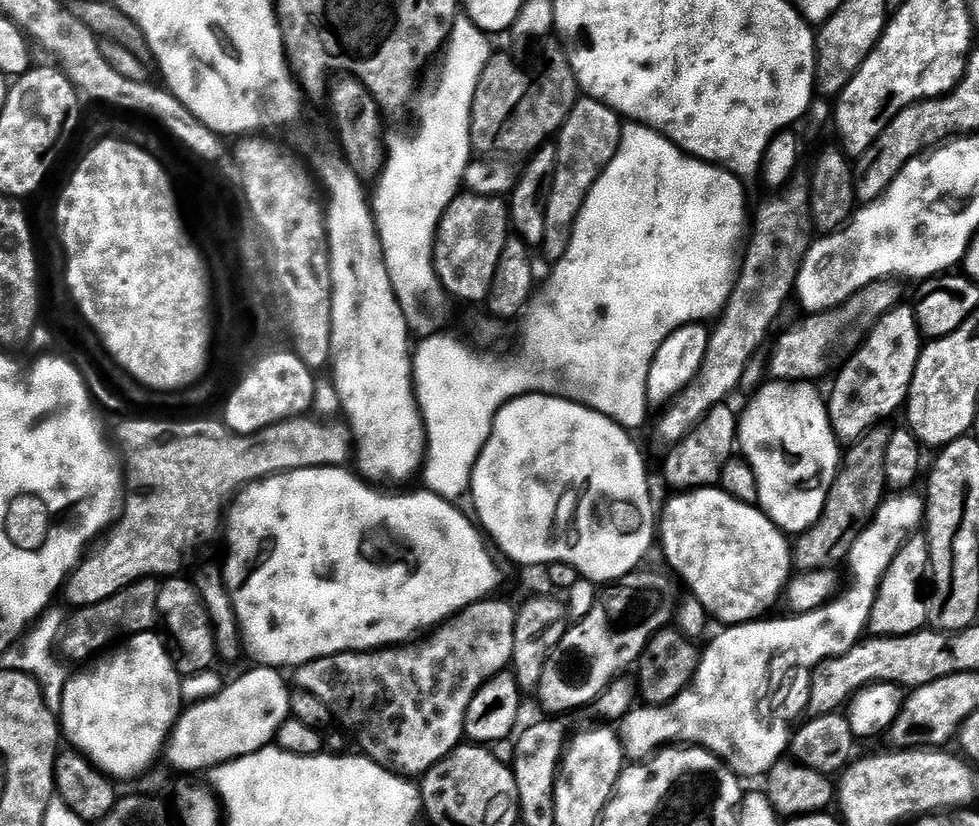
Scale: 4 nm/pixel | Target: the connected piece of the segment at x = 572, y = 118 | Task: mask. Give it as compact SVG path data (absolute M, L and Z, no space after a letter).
M593 98L577 99L566 122L558 133L558 162L552 175L552 190L544 205L544 243L542 251L552 262L562 259L568 249L568 238L576 224L578 214L607 164L616 157L624 124L620 113L609 104Z

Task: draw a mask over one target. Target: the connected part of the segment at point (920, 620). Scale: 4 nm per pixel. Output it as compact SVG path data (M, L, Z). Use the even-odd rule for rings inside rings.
M913 534L898 550L894 562L888 568L884 581L876 595L872 613L868 619L867 631L873 637L909 636L925 631L928 621L928 580L932 576L931 548L927 535Z

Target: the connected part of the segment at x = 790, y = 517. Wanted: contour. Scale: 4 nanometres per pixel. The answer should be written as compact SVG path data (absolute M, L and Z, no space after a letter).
M767 382L739 417L738 448L756 475L759 507L785 534L805 532L822 514L842 467L842 441L832 427L825 397L812 382Z

